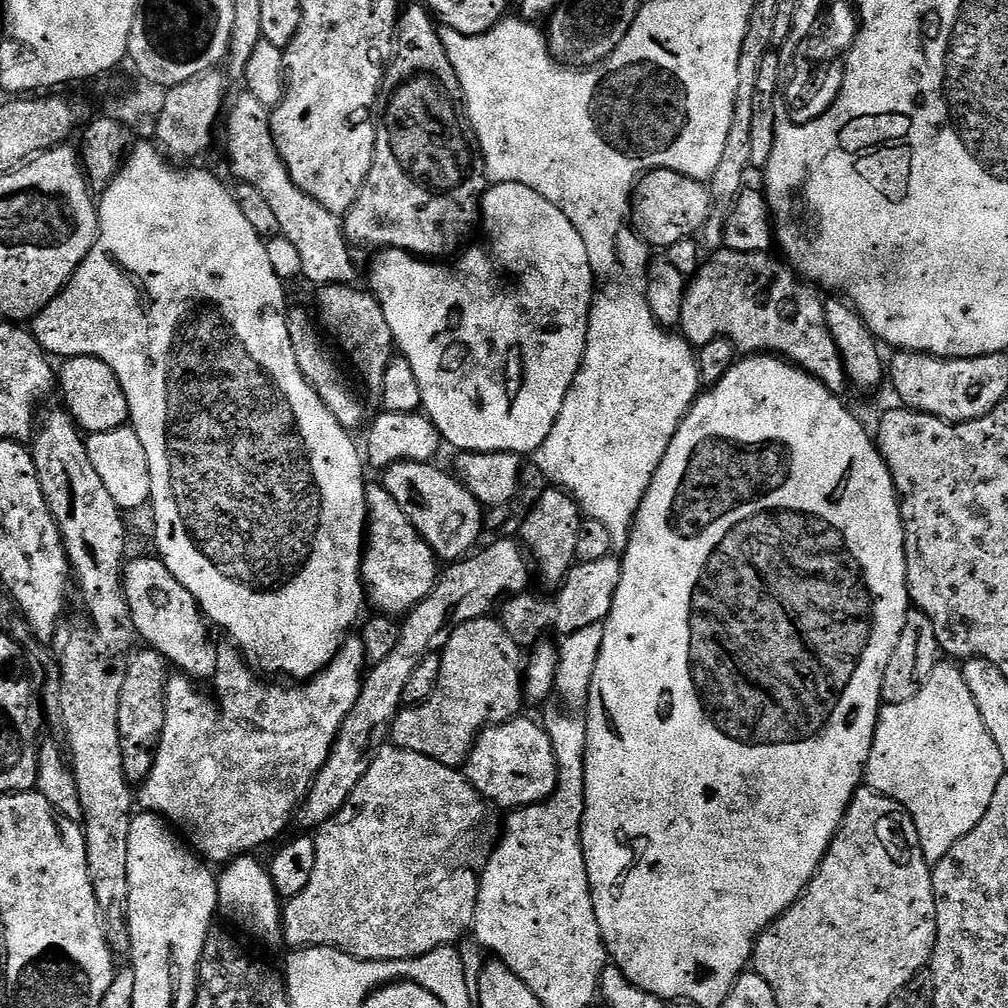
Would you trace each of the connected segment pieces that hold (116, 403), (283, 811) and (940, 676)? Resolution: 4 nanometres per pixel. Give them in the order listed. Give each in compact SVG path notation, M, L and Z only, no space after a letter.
M69 356L58 368L58 388L64 391L64 404L69 416L85 433L123 428L129 423L126 394L110 366L93 356Z
M349 634L344 637L344 644L340 647L339 654L335 656L317 676L312 677L312 679L307 681L303 686L289 686L284 682L276 682L280 684L267 684L266 681L259 680L259 678L252 673L251 666L253 667L253 665L245 659L239 648L235 646L227 647L228 648L221 647L219 649L217 654L217 672L214 677L216 700L220 703L220 708L210 697L203 696L203 694L195 688L197 685L193 683L191 679L185 678L180 674L173 675L171 679L169 679L166 726L162 730L160 746L156 749L156 765L154 766L154 770L150 770L150 774L138 788L138 804L143 811L154 812L157 816L164 817L169 825L179 829L183 839L187 841L205 861L211 862L213 865L220 864L219 866L227 866L239 858L239 856L255 853L257 851L255 848L260 848L263 844L270 843L275 836L283 834L284 827L286 827L288 823L290 825L293 823L300 803L304 801L304 795L307 794L309 788L311 788L314 778L318 774L318 770L322 770L322 766L326 762L326 758L338 738L338 730L342 730L342 722L346 722L346 714L350 714L350 710L354 710L354 702L358 702L358 694L364 685L366 665L368 664L368 655L364 649L363 635Z
M941 659L934 666L934 674L930 674L926 686L910 702L881 707L864 780L867 787L889 796L907 810L918 830L918 842L929 866L946 858L950 846L966 838L982 822L982 814L986 814L986 806L990 806L990 798L994 798L994 790L1005 775L1002 754L998 754L990 730L986 730L986 722L974 702L974 694L970 694L970 686L966 686L963 671L951 659Z

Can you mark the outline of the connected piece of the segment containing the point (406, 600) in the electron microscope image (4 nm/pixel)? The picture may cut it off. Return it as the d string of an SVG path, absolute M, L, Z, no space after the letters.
M369 483L364 497L367 500L368 522L361 580L364 581L369 603L373 603L383 615L407 615L414 605L429 596L439 580L439 559L382 483Z

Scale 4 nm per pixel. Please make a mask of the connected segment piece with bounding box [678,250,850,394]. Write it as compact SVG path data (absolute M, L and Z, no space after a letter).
M719 250L712 257L705 259L700 267L696 269L694 275L688 280L688 289L686 290L686 298L682 306L682 318L680 319L678 328L685 340L693 346L699 346L706 342L714 342L714 338L726 336L730 342L734 342L737 353L740 354L771 354L787 360L789 364L796 365L803 372L809 372L816 380L823 382L825 386L832 392L837 394L843 393L844 387L849 387L850 381L842 358L838 354L838 346L834 342L834 334L830 334L830 326L826 326L826 310L824 309L825 297L822 295L821 289L817 285L809 282L801 277L800 273L792 267L791 264L783 259L775 260L772 254L768 252L729 252L727 250Z

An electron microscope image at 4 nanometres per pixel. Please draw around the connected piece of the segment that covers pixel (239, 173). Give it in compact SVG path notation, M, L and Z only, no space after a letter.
M247 90L241 91L241 96L236 101L231 101L230 107L226 112L226 120L228 116L228 164L232 167L235 178L241 184L249 184L255 186L259 192L266 198L266 202L274 210L274 214L278 217L278 226L280 227L279 235L290 238L290 242L294 242L294 247L298 249L298 255L302 258L302 276L306 281L316 284L315 286L323 286L326 284L352 284L356 276L356 264L352 261L353 249L350 247L348 237L344 235L344 225L341 217L330 214L330 210L326 210L326 206L318 206L318 202L314 202L314 198L307 196L302 190L298 190L298 186L294 186L294 182L290 178L290 174L286 170L286 166L282 162L282 158L278 154L278 146L274 146L274 134L272 133L272 113L262 102L258 102L258 98L254 98L254 94L250 94Z

